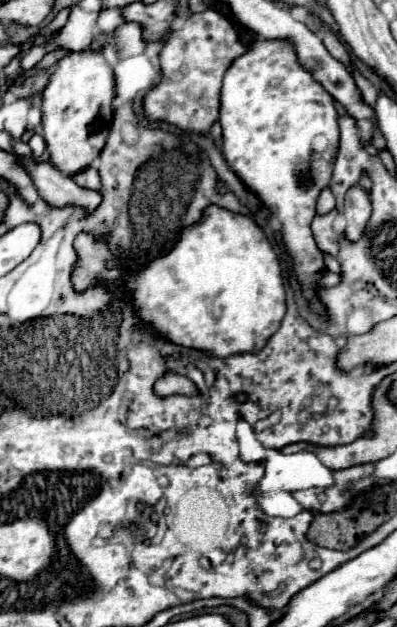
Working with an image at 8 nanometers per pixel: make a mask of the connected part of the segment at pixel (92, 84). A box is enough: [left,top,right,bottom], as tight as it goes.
[41,49,115,175]

